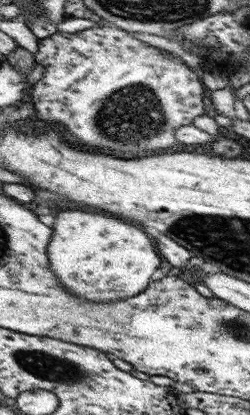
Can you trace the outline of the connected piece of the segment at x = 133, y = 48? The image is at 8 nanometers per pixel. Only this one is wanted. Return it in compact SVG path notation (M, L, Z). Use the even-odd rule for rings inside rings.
M106 24L103 27L91 27L76 33L67 34L66 32L56 31L48 38L38 39L37 52L34 55L35 62L43 67L43 73L40 80L31 87L31 101L24 111L24 114L34 120L44 120L49 124L56 124L59 129L64 128L64 132L68 132L68 136L72 136L72 138L68 138L68 140L78 142L78 144L82 144L82 146L86 146L86 148L94 148L94 150L104 150L104 148L108 148L106 152L110 152L110 154L114 154L114 156L118 156L118 158L138 158L138 156L152 155L176 144L177 140L173 137L173 132L179 126L186 126L188 123L192 123L192 119L196 118L196 116L207 113L201 101L203 96L202 92L204 92L203 85L196 77L196 74L194 74L180 58L161 49L152 47L149 43L133 38L132 33L120 30L117 26L112 24Z

